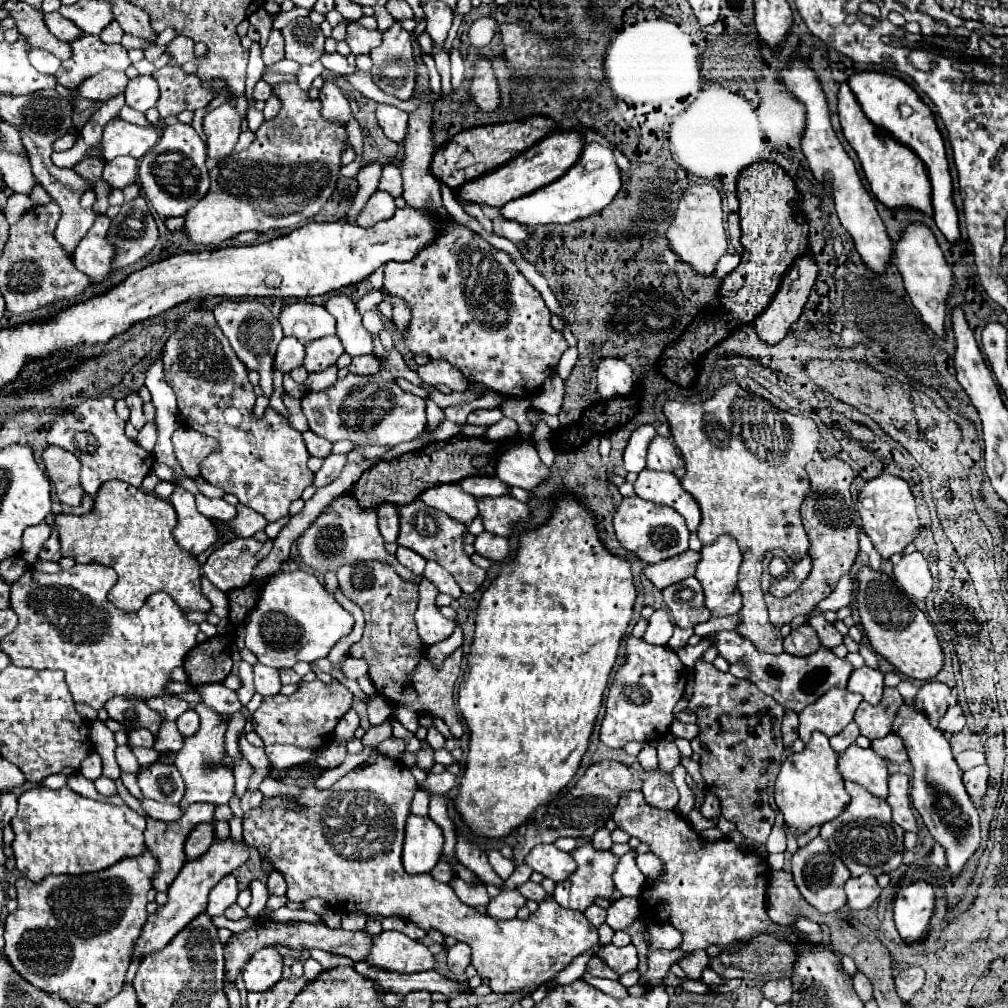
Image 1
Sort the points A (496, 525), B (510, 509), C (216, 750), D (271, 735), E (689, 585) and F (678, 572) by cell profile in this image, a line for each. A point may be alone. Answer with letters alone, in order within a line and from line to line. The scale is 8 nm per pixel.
A B
C
D
E
F

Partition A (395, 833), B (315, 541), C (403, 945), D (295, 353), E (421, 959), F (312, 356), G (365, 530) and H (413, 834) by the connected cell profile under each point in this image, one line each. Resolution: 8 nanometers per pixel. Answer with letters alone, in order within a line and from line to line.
A
B G
C E
D
F
H

